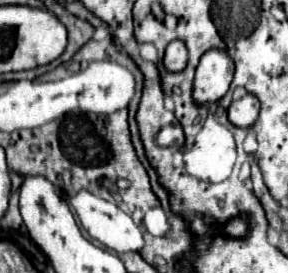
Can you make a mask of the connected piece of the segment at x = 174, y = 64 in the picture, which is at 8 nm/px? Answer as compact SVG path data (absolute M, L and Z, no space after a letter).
M171 41L165 49L165 55L163 55L163 65L167 71L183 71L183 67L187 65L187 47L183 41Z

